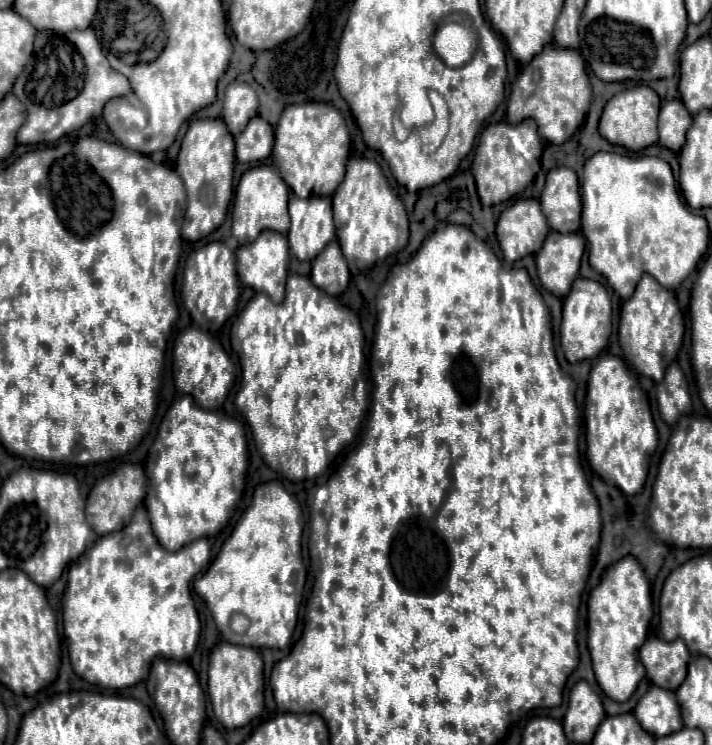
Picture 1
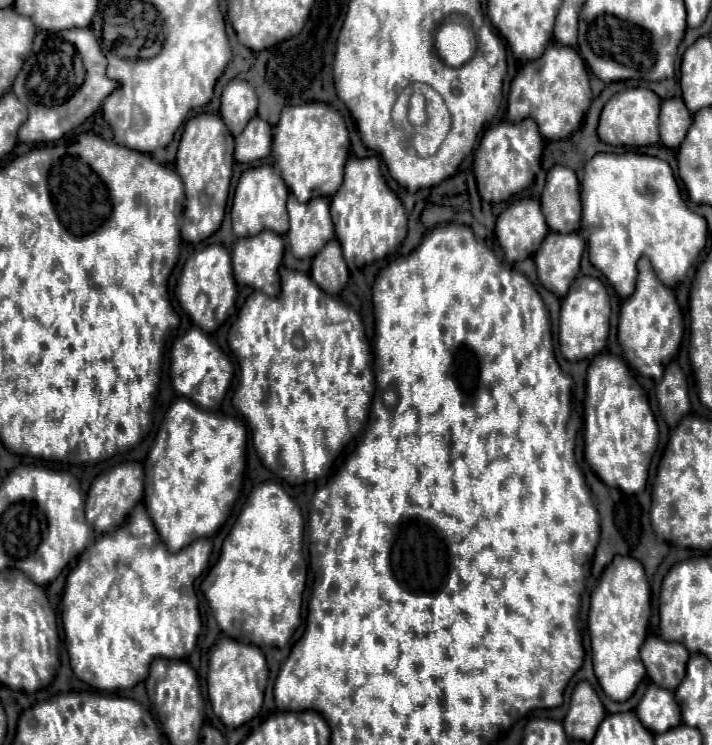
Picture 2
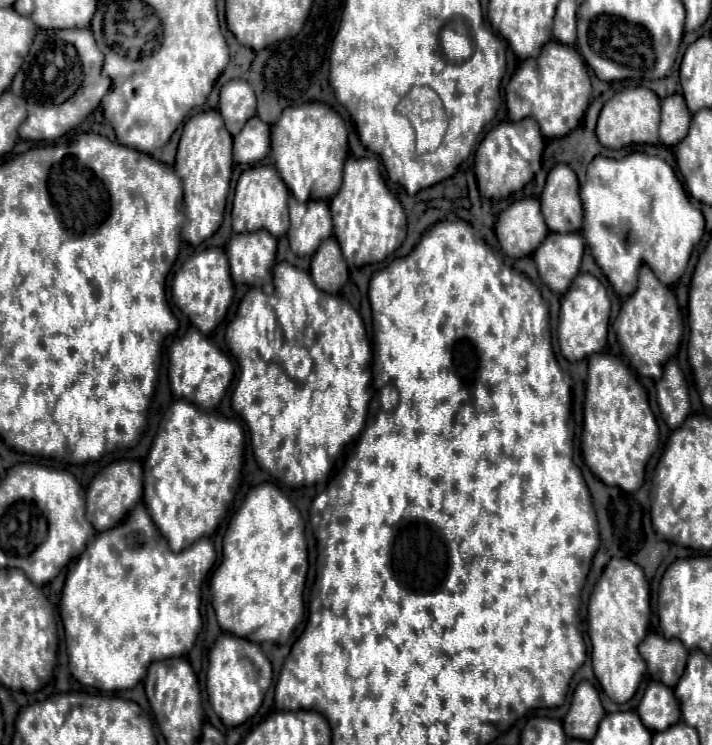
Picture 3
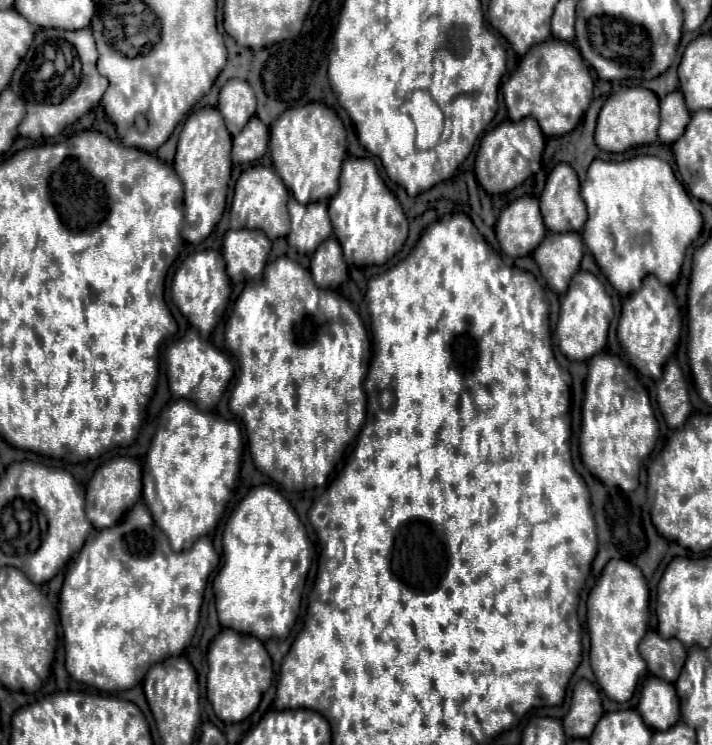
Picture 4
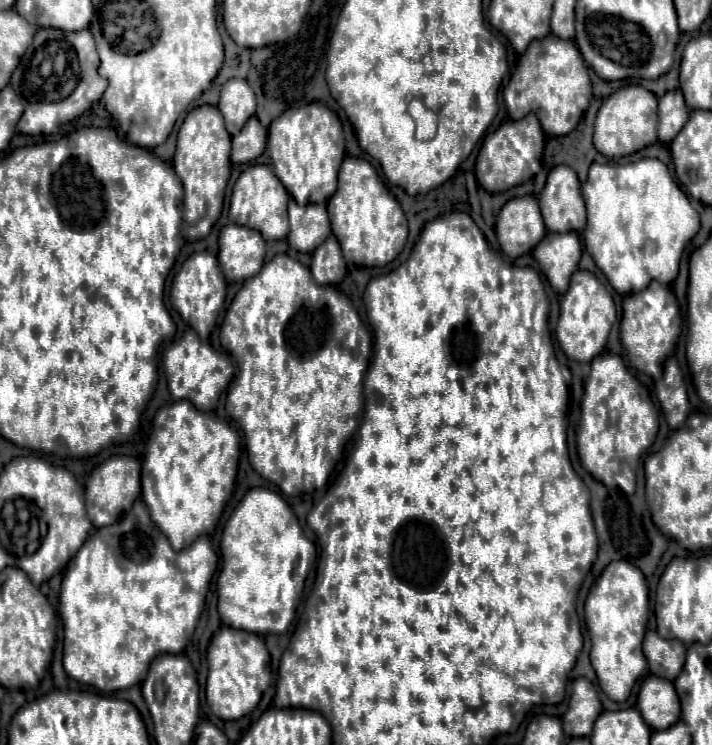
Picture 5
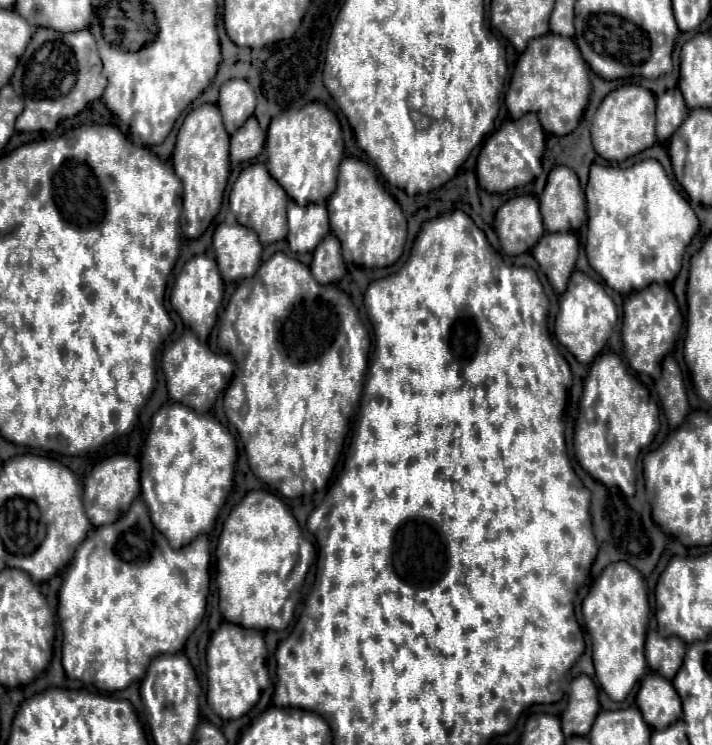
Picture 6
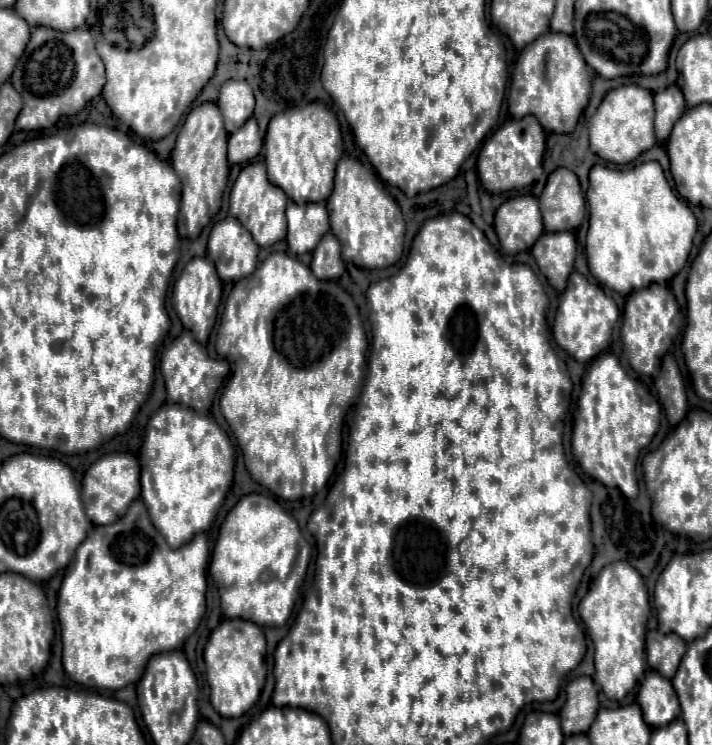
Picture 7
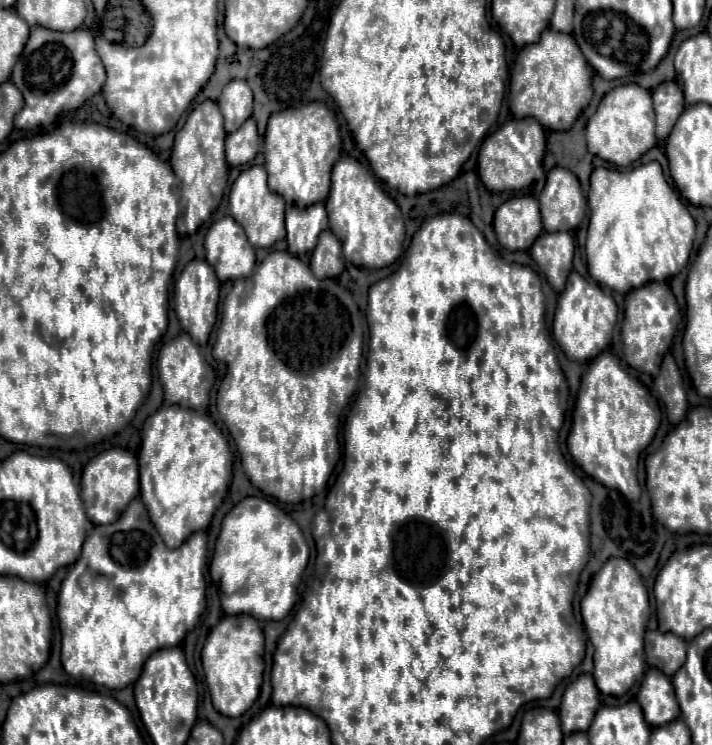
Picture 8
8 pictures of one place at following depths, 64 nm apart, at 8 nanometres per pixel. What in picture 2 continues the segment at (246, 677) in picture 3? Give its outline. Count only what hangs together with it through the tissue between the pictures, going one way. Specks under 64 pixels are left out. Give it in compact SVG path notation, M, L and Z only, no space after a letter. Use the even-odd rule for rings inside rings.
M220 638L216 642L208 668L208 698L214 708L214 714L222 720L226 728L238 728L260 712L266 680L268 664L258 646L244 644L234 638Z

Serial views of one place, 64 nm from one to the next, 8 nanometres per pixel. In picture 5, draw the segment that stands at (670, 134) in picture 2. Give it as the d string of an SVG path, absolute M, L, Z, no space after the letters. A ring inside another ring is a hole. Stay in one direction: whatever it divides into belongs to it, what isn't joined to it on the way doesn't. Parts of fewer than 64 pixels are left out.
M676 88L658 100L658 140L670 144L688 120L688 106L682 92Z

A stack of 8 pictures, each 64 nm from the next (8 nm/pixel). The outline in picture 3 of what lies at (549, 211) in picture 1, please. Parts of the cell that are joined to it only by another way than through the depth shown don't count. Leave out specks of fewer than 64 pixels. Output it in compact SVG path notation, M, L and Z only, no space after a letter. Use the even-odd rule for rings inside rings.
M556 164L539 197L546 226L552 232L578 232L584 222L578 178L566 164Z

